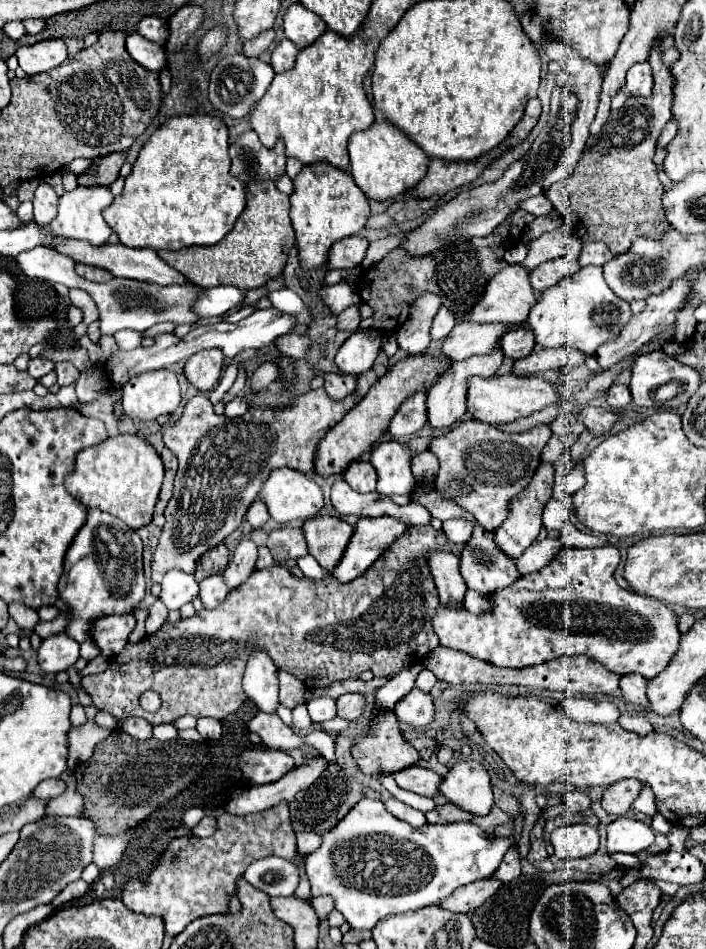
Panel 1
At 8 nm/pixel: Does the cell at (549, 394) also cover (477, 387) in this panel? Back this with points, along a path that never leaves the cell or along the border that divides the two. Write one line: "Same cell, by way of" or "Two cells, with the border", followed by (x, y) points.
Same cell, by way of (513, 398)

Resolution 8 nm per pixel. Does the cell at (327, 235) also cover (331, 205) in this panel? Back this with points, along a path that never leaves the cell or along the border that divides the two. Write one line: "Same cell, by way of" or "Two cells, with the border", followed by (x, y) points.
Same cell, by way of (319, 221)

